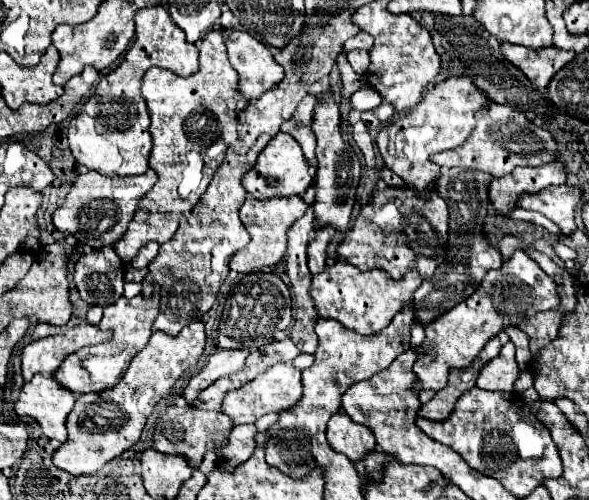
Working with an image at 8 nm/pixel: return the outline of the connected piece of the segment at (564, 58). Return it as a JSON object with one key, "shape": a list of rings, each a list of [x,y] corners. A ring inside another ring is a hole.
{"shape":[[[507,42],[501,44],[501,54],[505,56],[505,60],[517,66],[537,88],[545,88],[553,78],[553,74],[559,72],[573,58],[573,52],[565,52],[555,46],[545,50],[543,48],[533,50],[533,48],[513,46]]]}

